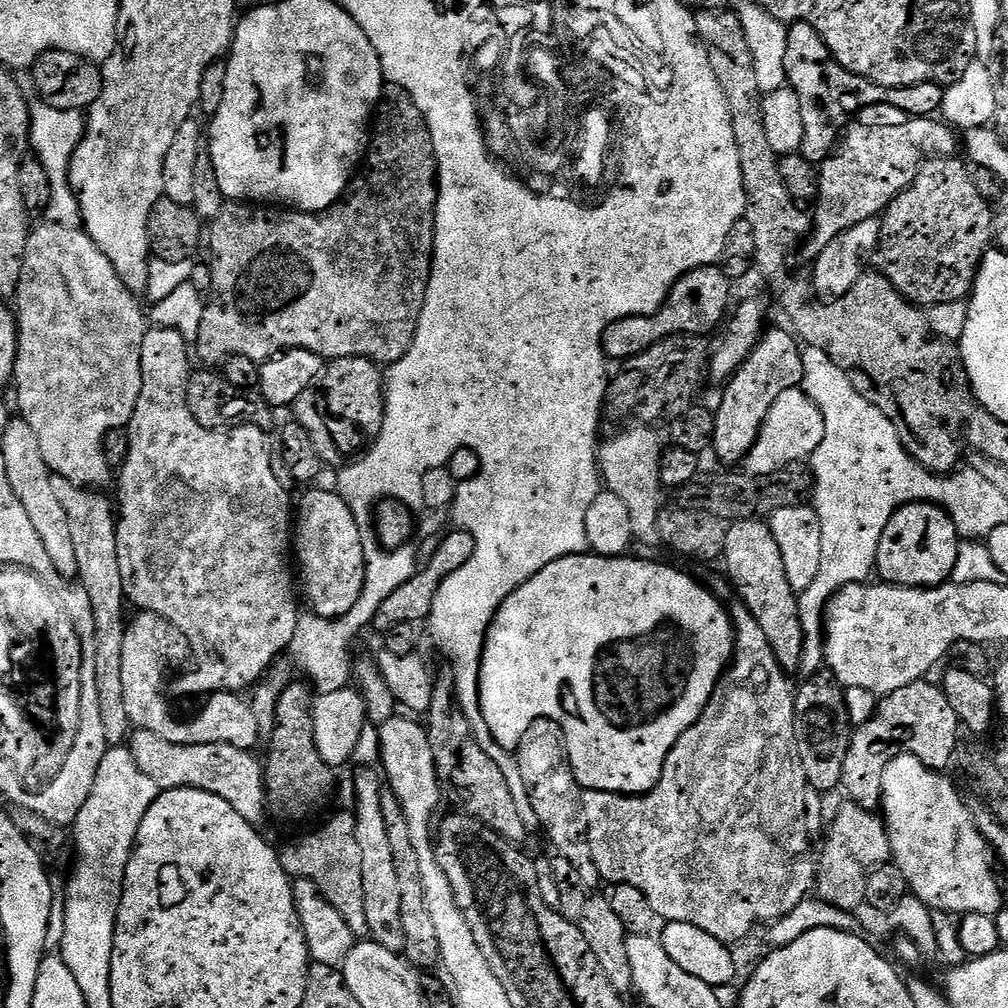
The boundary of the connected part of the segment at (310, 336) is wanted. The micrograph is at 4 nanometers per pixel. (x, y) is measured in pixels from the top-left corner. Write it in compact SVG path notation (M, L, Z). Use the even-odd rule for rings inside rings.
M388 84L374 113L374 135L370 140L371 151L367 153L362 167L353 175L352 183L344 189L343 196L335 200L321 212L297 212L295 210L277 210L272 206L253 206L248 202L226 202L216 220L211 221L213 244L210 251L212 258L212 300L204 306L204 317L200 335L194 341L194 352L205 360L205 365L220 366L231 356L245 356L248 360L263 362L280 355L290 348L301 348L318 354L325 362L361 356L378 365L396 364L410 350L416 337L418 322L424 307L424 298L428 294L428 283L434 271L434 253L436 250L436 193L438 177L436 174L436 155L430 130L422 110L402 90L402 86Z

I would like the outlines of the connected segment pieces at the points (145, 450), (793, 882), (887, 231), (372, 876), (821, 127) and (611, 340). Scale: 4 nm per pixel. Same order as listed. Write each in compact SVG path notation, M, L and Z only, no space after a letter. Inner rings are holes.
M152 326L145 331L142 342L142 394L138 394L138 406L126 429L128 453L124 456L124 465L121 466L120 472L118 468L118 484L120 480L120 504L118 500L116 522L118 570L122 574L122 586L129 605L137 604L135 607L141 612L162 614L178 626L189 639L192 648L191 659L196 662L196 669L186 673L177 682L177 690L184 696L200 696L203 692L240 694L243 693L243 688L251 689L263 681L260 679L263 678L264 671L279 658L280 652L282 656L290 646L294 638L294 630L302 615L302 609L296 605L298 588L294 583L294 568L290 563L290 553L294 548L294 500L288 497L288 492L284 489L275 466L272 465L272 452L268 449L269 433L263 432L261 428L255 428L253 424L221 430L203 428L198 426L198 422L194 422L194 414L190 414L190 406L186 406L186 386L190 375L188 352L190 356L189 341L185 340L182 334L178 334L178 330Z
M736 602L730 608L732 618L732 627L736 634L736 648L732 652L732 663L726 669L726 675L717 684L714 694L708 699L708 705L704 707L704 713L698 718L698 722L694 722L694 726L690 726L690 730L686 730L682 734L682 738L678 738L678 742L674 742L674 746L670 750L670 754L666 758L666 762L662 766L662 774L658 778L656 785L639 796L626 796L618 792L594 792L591 790L585 791L582 795L582 806L586 814L586 826L588 827L588 841L590 842L590 854L594 854L594 862L596 870L601 881L609 880L609 885L615 886L625 884L626 886L634 886L634 890L642 890L642 894L646 894L646 899L649 900L650 906L654 910L654 914L664 922L686 922L698 926L698 930L706 930L706 934L714 934L714 938L718 938L723 944L736 946L739 940L744 940L759 924L769 926L775 924L776 921L790 914L795 907L803 902L805 897L813 891L816 883L817 861L808 853L808 820L804 817L804 811L808 808L808 795L810 789L808 787L808 779L806 778L806 770L802 766L802 758L798 754L798 738L796 737L796 698L794 695L794 684L791 684L789 673L781 668L780 664L774 658L774 650L770 650L770 642L766 638L766 633L762 631L762 626L758 626L758 622L754 618L754 614L750 614L750 610L745 604Z
M951 156L925 160L910 187L898 194L882 213L880 247L874 253L875 271L885 276L909 302L924 310L940 303L963 301L971 293L976 272L994 240L993 205L978 194L969 165L961 160Z
M372 772L355 773L354 776L354 835L358 838L358 850L362 854L362 894L366 902L366 926L371 943L384 946L391 952L403 953L402 901L398 894L398 878L394 871L394 854L390 851L390 838L386 835L385 819L382 818L382 780L377 776Z
M794 24L788 28L786 70L787 83L796 91L802 102L804 137L799 155L808 159L813 166L819 166L833 155L841 139L842 129L849 123L848 103L856 96L852 87L858 84L857 77L847 72L830 54L830 50L816 35L814 26L809 24Z
M719 265L698 267L694 271L687 272L672 287L670 294L664 300L663 307L653 316L631 316L606 326L600 339L605 357L609 361L623 362L650 350L658 341L670 336L709 337L710 333L723 325L727 317L730 287L732 287L732 282L725 274L723 267Z

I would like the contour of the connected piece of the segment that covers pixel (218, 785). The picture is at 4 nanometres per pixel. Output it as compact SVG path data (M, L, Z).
M135 729L130 736L130 747L138 770L151 778L161 790L170 788L193 788L218 794L226 798L246 822L263 825L266 817L266 793L264 791L264 770L259 759L252 757L247 748L235 748L229 744L188 745L168 740L167 735L150 734L150 730Z

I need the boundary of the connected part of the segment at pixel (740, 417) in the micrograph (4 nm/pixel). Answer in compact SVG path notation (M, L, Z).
M776 328L765 331L756 348L746 358L735 376L723 385L720 408L715 409L714 438L711 451L721 460L721 465L736 466L745 460L766 422L766 414L786 390L799 388L803 382L803 354L797 337L791 331Z

